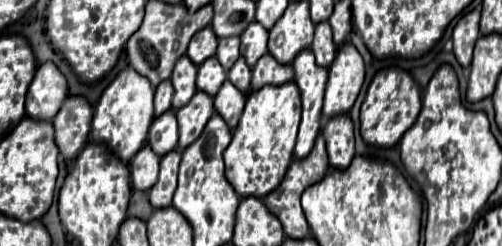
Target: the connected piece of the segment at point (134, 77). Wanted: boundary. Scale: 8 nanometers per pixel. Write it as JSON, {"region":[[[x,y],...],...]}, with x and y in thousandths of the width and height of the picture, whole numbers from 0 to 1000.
{"region":[[[249,276],[233,301],[233,317],[209,358],[197,398],[197,423],[185,463],[181,561],[197,585],[209,585],[237,634],[249,667],[285,602],[293,577],[293,537],[305,488],[305,350],[289,309],[277,309],[265,276]]]}

